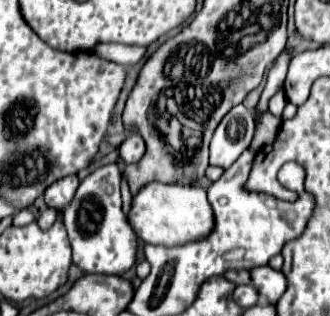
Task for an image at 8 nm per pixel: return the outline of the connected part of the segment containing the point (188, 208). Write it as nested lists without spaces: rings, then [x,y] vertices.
[[[148,183],[138,191],[138,195],[134,195],[128,221],[134,233],[144,243],[172,247],[188,241],[198,241],[210,235],[210,231],[214,229],[214,211],[206,199],[206,191],[200,187]]]

